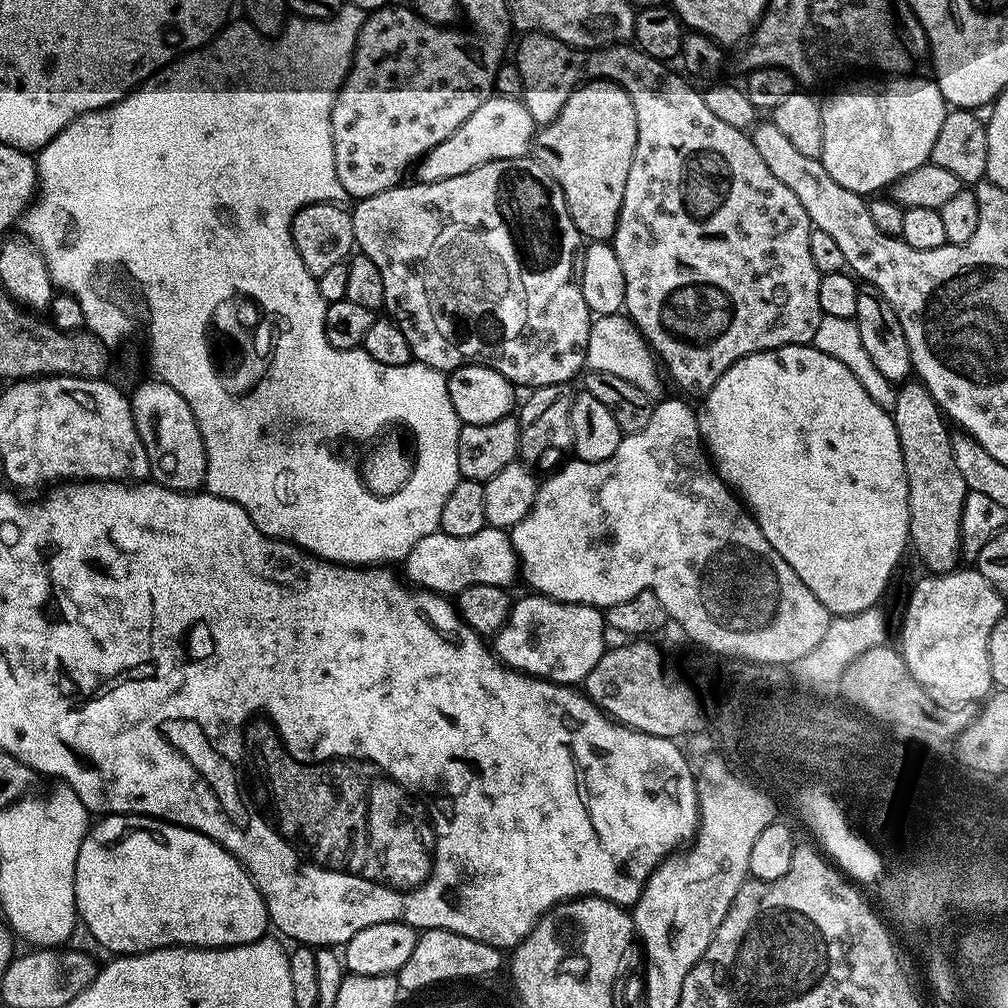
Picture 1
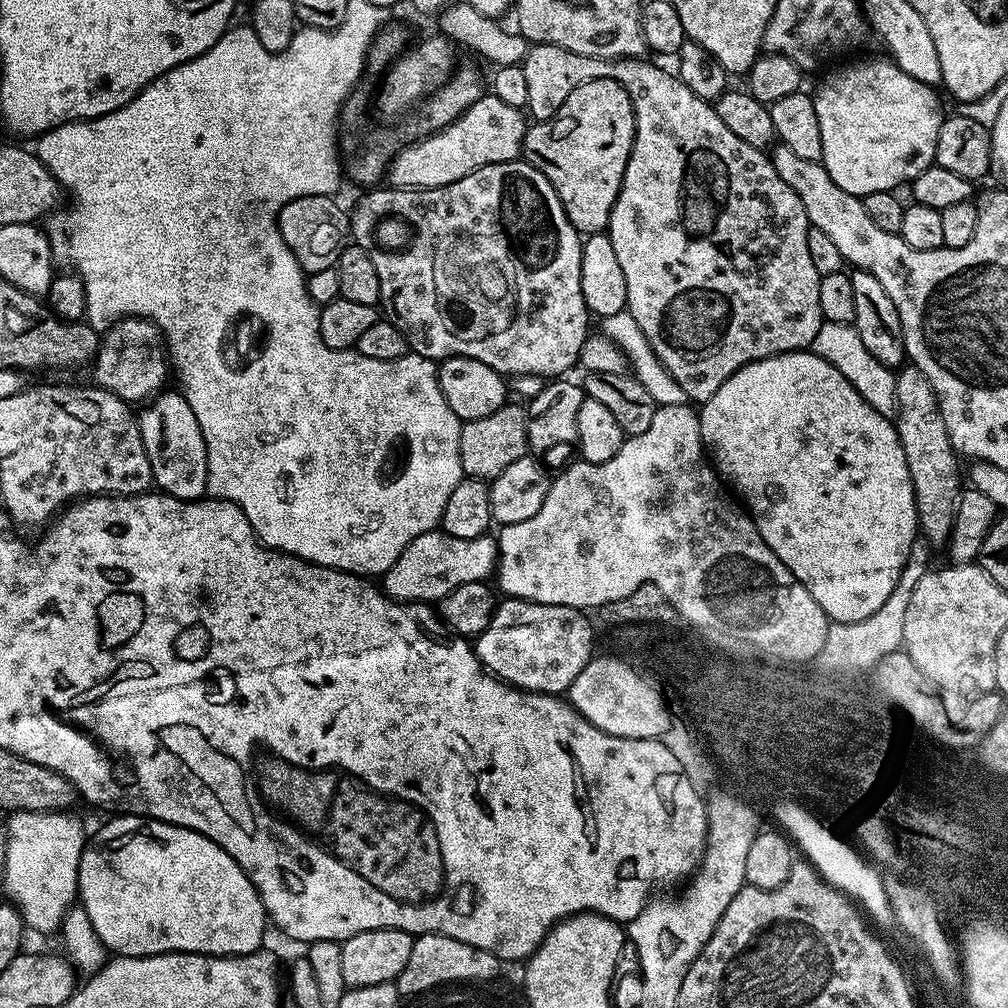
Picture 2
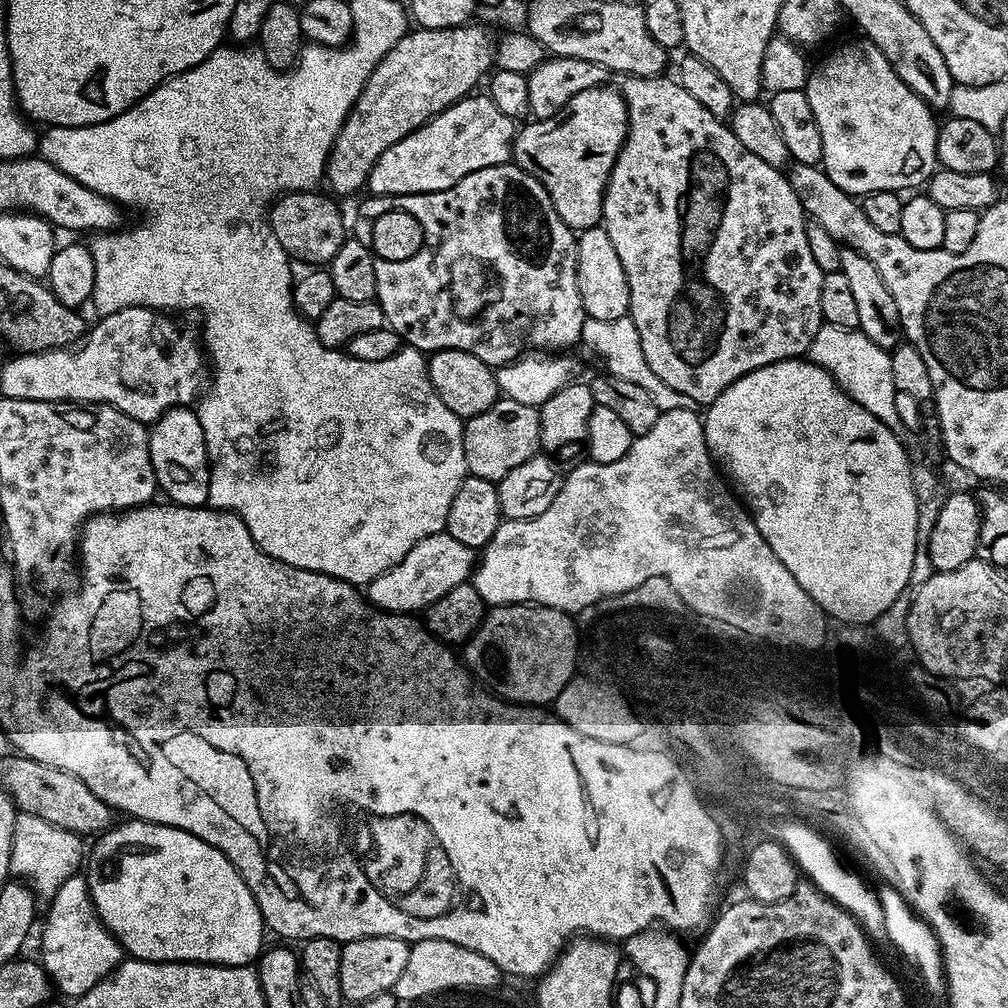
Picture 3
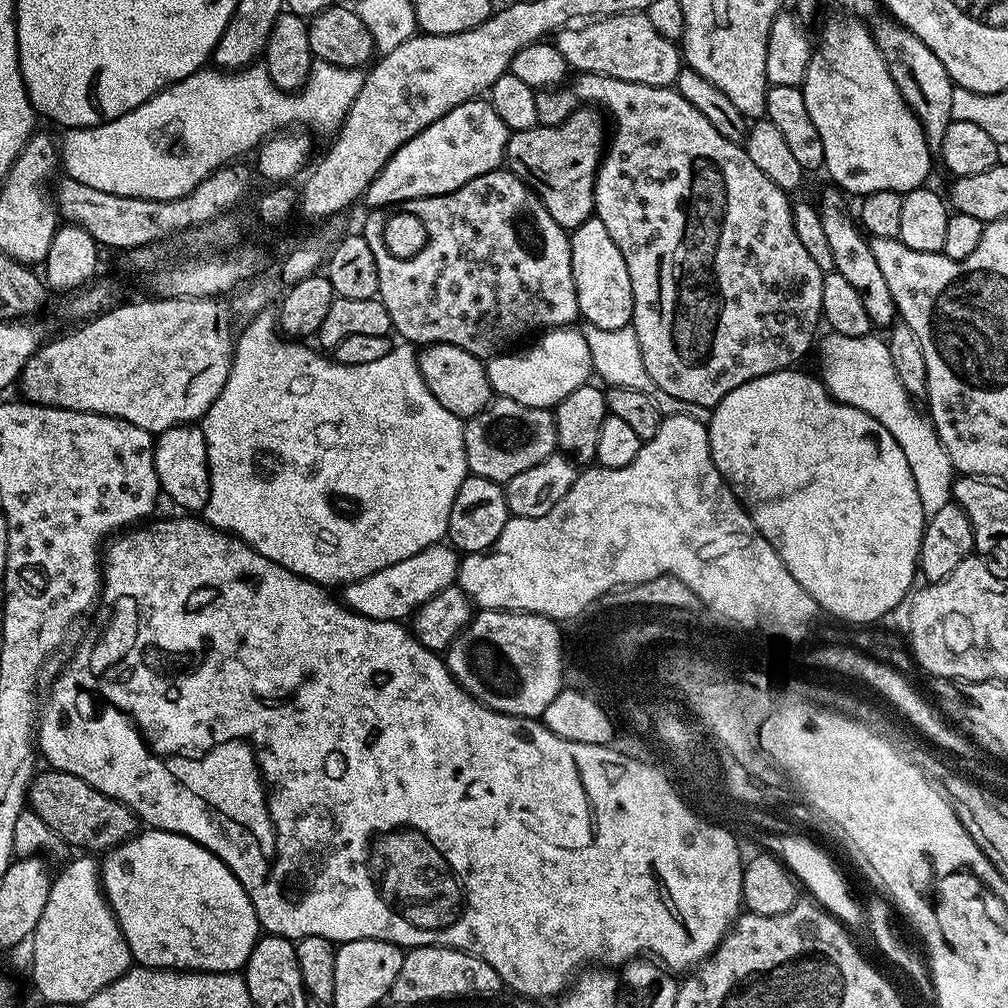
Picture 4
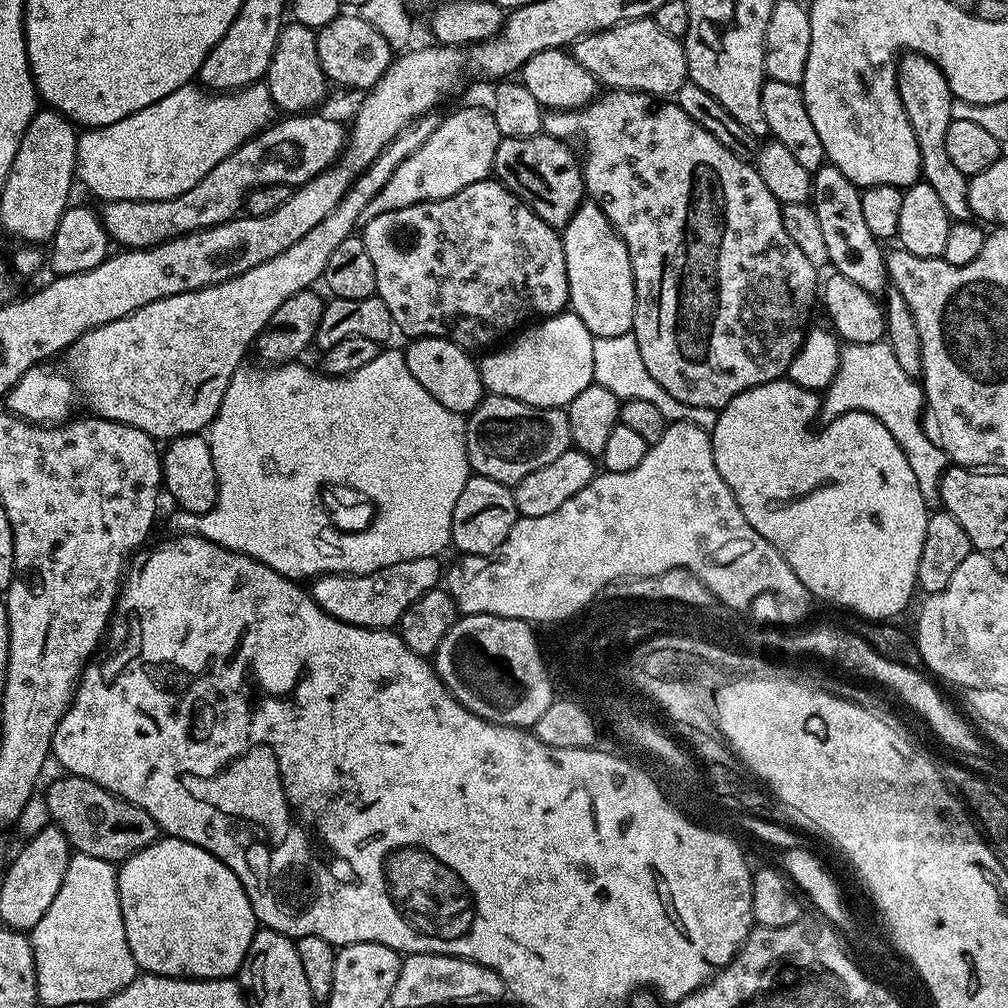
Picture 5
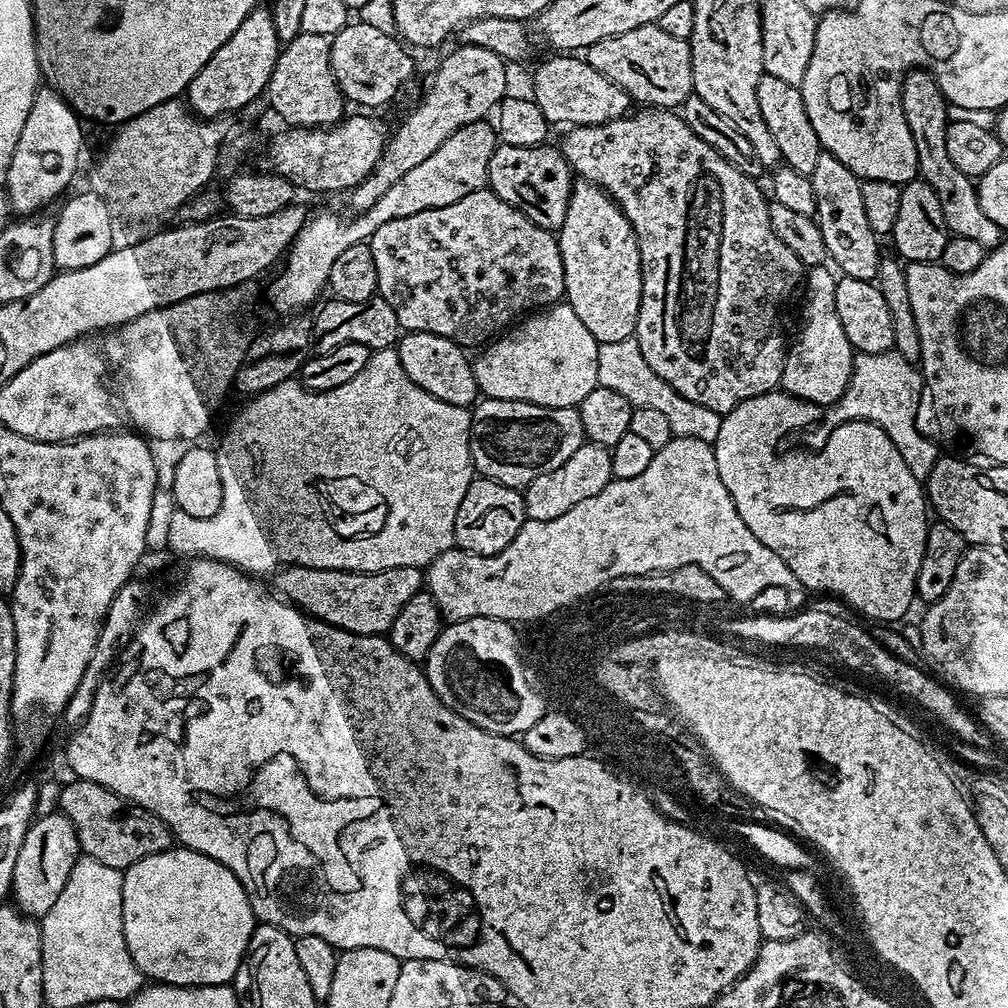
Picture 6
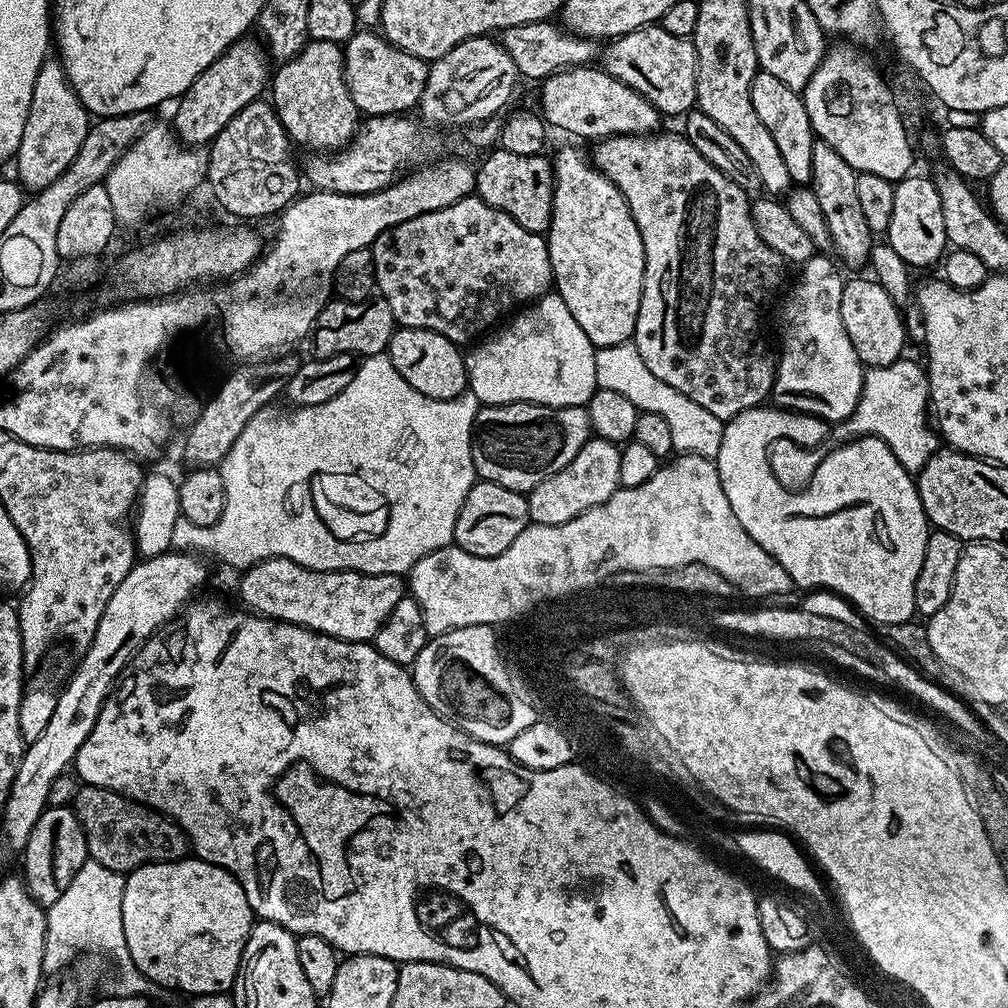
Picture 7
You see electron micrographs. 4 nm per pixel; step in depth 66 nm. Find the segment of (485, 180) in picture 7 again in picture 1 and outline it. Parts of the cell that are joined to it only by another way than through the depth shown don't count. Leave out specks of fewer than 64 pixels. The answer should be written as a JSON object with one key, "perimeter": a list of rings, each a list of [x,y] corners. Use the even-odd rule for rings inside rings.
{"perimeter":[[[588,82],[575,88],[559,116],[543,125],[534,137],[534,158],[562,190],[570,218],[581,237],[588,242],[608,242],[616,232],[626,194],[626,178],[638,142],[638,122],[630,94],[611,82]]]}

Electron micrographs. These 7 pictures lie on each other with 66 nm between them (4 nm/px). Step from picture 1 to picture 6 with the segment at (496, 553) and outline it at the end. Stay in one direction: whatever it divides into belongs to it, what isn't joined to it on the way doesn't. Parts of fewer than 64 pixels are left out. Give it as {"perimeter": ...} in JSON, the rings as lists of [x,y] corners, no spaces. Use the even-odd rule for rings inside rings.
{"perimeter":[[[297,564],[285,566],[275,573],[275,591],[289,604],[315,616],[330,626],[350,630],[363,636],[387,633],[398,618],[398,610],[425,587],[426,576],[414,566],[398,566],[381,572],[343,572],[337,568],[303,568]]]}

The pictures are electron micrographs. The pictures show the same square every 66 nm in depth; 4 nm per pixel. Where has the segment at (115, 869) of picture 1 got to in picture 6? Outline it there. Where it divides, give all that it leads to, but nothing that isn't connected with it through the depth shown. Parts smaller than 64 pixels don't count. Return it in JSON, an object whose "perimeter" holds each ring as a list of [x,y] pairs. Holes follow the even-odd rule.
{"perimeter":[[[173,846],[164,852],[150,854],[138,862],[134,862],[134,866],[123,869],[123,875],[122,926],[125,928],[126,946],[129,947],[130,958],[134,960],[134,964],[145,978],[157,984],[173,984],[174,986],[182,986],[183,988],[218,986],[219,984],[232,984],[235,981],[236,971],[240,963],[244,960],[245,954],[248,952],[248,943],[252,937],[252,932],[256,929],[258,921],[256,915],[252,913],[252,907],[250,906],[248,895],[242,886],[242,882],[238,882],[238,878],[229,868],[222,866],[222,862],[218,862],[201,852],[195,852],[183,846]]]}

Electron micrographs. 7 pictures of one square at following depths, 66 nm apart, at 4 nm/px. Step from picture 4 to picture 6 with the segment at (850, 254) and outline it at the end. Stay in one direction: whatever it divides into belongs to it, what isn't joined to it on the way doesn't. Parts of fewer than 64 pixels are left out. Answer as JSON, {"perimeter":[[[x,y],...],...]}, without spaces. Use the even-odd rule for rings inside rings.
{"perimeter":[[[821,151],[811,177],[816,203],[814,219],[822,230],[822,239],[826,241],[828,260],[845,276],[875,281],[882,259],[881,241],[874,230],[870,230],[870,222],[864,212],[861,177],[856,176],[845,164],[838,162],[838,158],[826,151]]]}

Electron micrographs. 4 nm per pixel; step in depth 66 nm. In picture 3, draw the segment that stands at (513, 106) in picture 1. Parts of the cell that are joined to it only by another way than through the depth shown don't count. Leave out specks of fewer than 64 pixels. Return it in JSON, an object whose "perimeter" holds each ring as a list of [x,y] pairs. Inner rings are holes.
{"perimeter":[[[488,94],[476,95],[465,96],[457,104],[452,104],[439,112],[433,120],[427,120],[418,130],[414,130],[406,138],[394,142],[394,146],[387,148],[370,170],[367,191],[373,196],[405,196],[437,192],[462,182],[462,178],[466,178],[466,174],[474,174],[474,170],[486,170],[486,166],[509,163],[512,158],[512,142],[516,139],[518,131],[517,121],[501,112]]]}

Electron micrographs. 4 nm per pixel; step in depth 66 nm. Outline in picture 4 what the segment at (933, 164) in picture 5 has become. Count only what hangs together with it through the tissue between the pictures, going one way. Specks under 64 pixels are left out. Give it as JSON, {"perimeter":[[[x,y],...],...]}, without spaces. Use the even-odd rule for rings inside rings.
{"perimeter":[[[881,14],[870,20],[870,29],[877,48],[881,51],[886,66],[889,67],[890,77],[910,111],[916,115],[927,136],[929,147],[932,150],[939,150],[942,146],[942,134],[946,134],[946,126],[953,121],[951,92],[954,85],[946,74],[946,66],[938,62],[938,54],[934,54],[934,50],[930,50],[930,46],[926,46],[926,42],[922,42],[918,34],[914,34],[909,28],[903,28],[887,14]]]}

